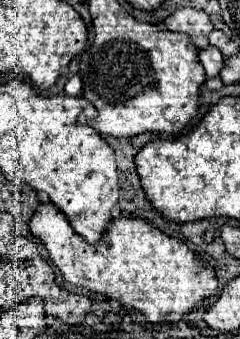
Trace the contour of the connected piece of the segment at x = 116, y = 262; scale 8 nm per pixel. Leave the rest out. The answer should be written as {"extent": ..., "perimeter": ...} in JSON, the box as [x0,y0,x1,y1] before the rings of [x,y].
{"extent":[30,203,218,323],"perimeter":[[[40,203],[30,219],[30,231],[46,245],[50,261],[70,285],[116,299],[124,307],[144,313],[150,323],[176,323],[218,289],[216,273],[206,261],[144,219],[114,219],[102,239],[90,245],[72,229],[60,209]]]}

